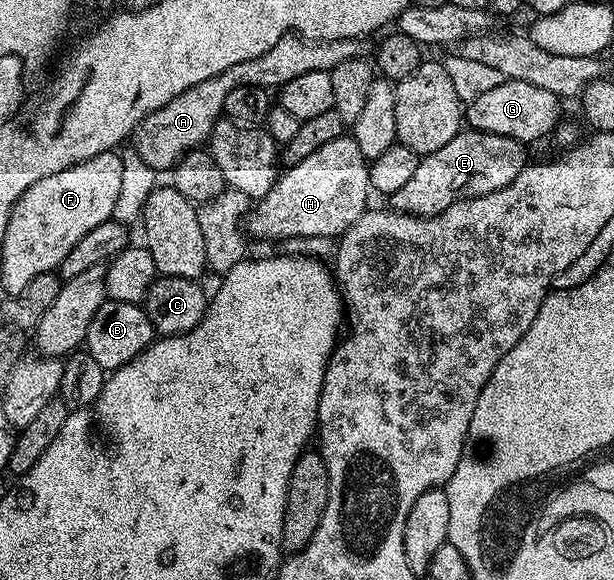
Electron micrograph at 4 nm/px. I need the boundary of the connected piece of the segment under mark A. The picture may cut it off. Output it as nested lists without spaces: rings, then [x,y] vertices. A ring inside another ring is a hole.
[[[287,36],[281,38],[264,56],[256,56],[256,60],[244,60],[244,64],[232,64],[232,68],[224,68],[220,76],[212,76],[212,80],[204,80],[168,100],[164,108],[156,108],[132,135],[132,147],[140,154],[140,159],[154,171],[169,171],[179,158],[188,150],[197,150],[209,139],[212,128],[218,119],[223,117],[224,100],[228,100],[228,92],[237,86],[261,86],[263,88],[280,88],[288,84],[288,80],[296,80],[296,76],[304,76],[304,72],[320,72],[331,70],[349,58],[361,58],[367,52],[365,41],[357,38],[348,40],[328,40],[312,42],[308,38]]]

